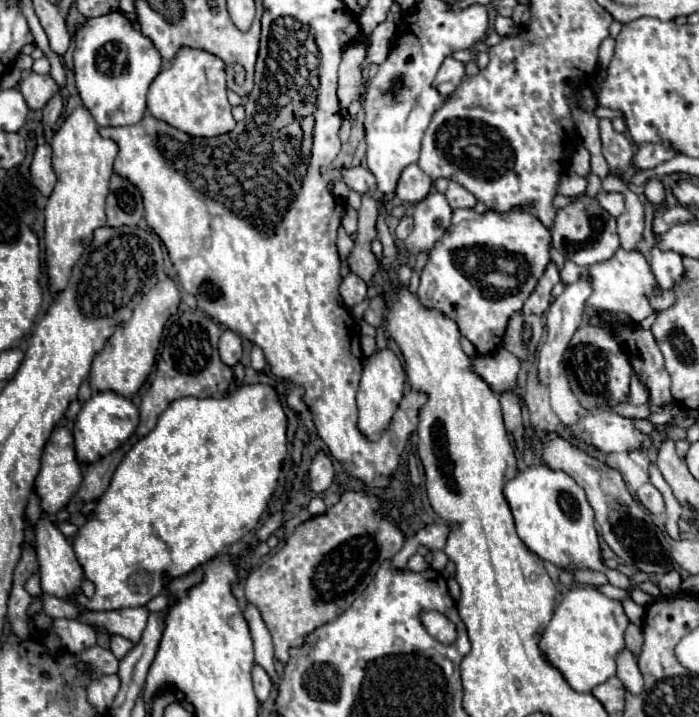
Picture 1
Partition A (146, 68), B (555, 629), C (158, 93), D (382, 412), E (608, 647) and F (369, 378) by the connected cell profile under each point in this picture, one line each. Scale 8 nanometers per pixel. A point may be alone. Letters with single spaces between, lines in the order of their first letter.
A
B E
C
D F

